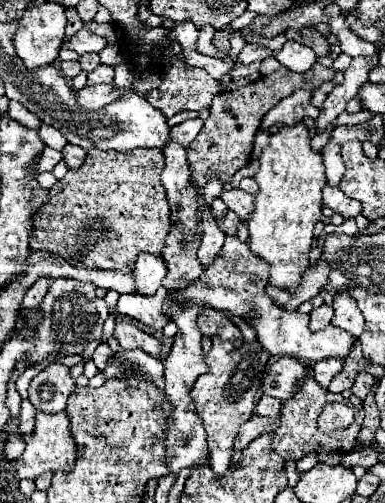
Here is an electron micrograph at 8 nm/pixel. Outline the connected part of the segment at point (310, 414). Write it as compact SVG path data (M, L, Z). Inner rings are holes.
M308 367L308 373L306 373L306 379L302 379L302 387L296 389L296 393L282 403L282 415L280 415L280 427L276 429L276 437L272 441L272 447L274 451L278 451L278 455L284 459L284 461L298 461L302 459L304 455L308 453L316 453L320 449L328 449L328 451L338 451L338 453L346 453L346 451L352 451L356 445L358 445L358 433L360 433L360 427L362 427L362 419L364 419L364 411L362 409L355 410L354 423L346 429L346 433L338 431L338 433L322 433L316 425L316 419L322 411L322 407L328 403L328 401L340 401L351 408L354 408L352 403L342 397L341 394L328 393L326 389L322 389L314 377L312 377L312 367Z

